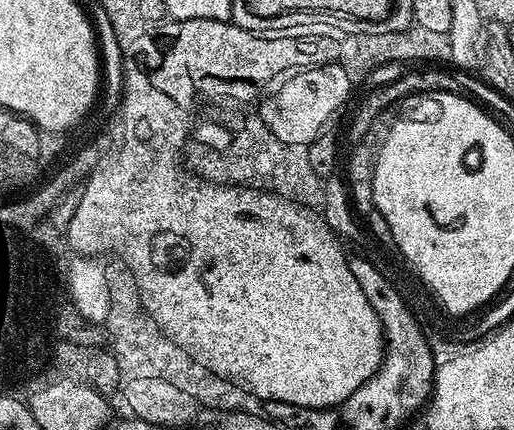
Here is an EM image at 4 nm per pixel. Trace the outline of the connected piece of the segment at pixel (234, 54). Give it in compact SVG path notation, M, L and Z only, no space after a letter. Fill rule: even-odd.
M177 18L162 21L158 28L143 29L143 38L131 46L131 54L123 59L122 100L125 104L121 117L123 122L127 122L127 146L123 146L123 154L119 154L119 158L115 158L107 170L99 170L99 174L95 174L95 182L91 182L91 190L86 190L83 206L77 207L75 222L71 222L71 242L85 251L99 250L99 246L115 246L115 250L119 250L119 254L131 262L135 278L139 278L139 286L143 286L143 302L147 302L147 310L159 318L159 326L163 326L163 330L167 330L167 334L171 334L171 338L175 338L183 350L187 334L195 346L203 346L209 352L211 364L219 366L221 372L227 368L227 374L243 374L243 382L253 382L255 396L262 396L272 403L299 405L306 411L339 408L350 394L357 392L357 388L369 380L369 376L379 371L385 345L381 320L377 320L377 312L373 312L369 300L365 300L365 292L361 292L361 284L357 284L353 277L347 263L349 254L343 251L344 243L340 236L331 230L327 222L319 222L315 214L307 214L307 210L299 210L299 206L287 206L287 202L279 202L279 198L267 198L267 194L251 194L251 190L215 190L215 186L203 186L203 182L187 178L187 174L179 170L179 162L175 162L175 146L179 146L179 138L183 138L183 126L187 126L183 102L187 102L191 86L199 86L199 90L231 90L235 98L251 104L260 97L259 89L262 86L270 87L280 76L306 70L310 62L324 62L325 56L332 55L333 44L325 44L325 40L319 37L303 38L296 33L291 38L263 38L262 33L256 32L251 38L243 38L248 27L243 24L234 26L233 23L224 20L217 30L217 18L213 18L211 28L209 18ZM139 126L151 126L151 130L143 130L143 134L139 134ZM147 138L155 138L155 146L151 146L151 150L147 150Z

